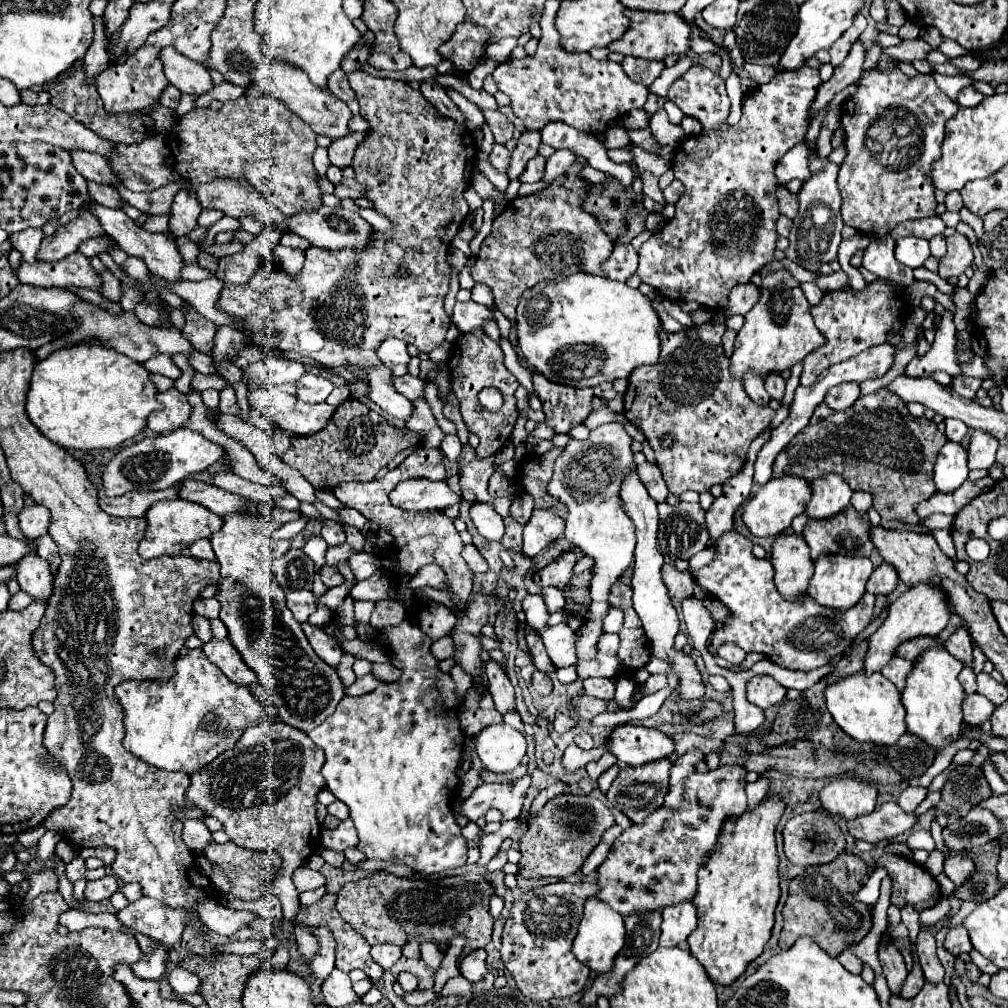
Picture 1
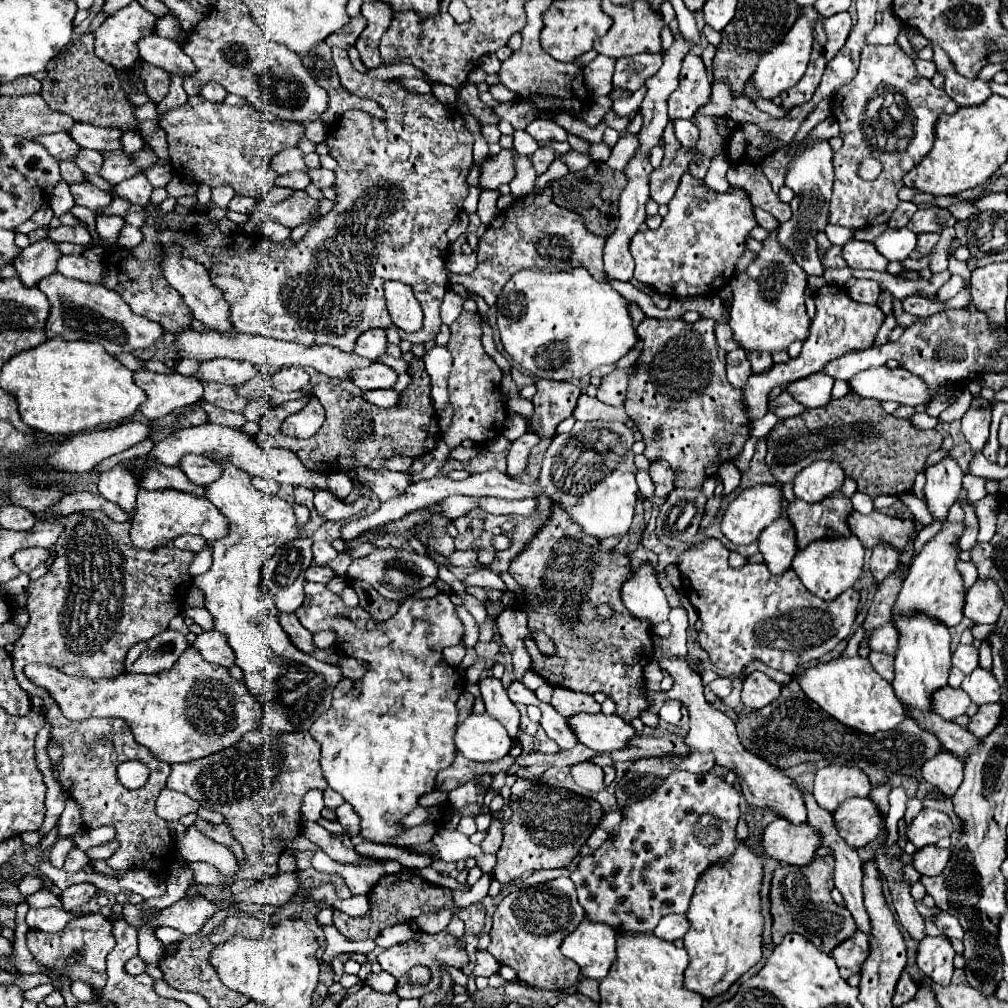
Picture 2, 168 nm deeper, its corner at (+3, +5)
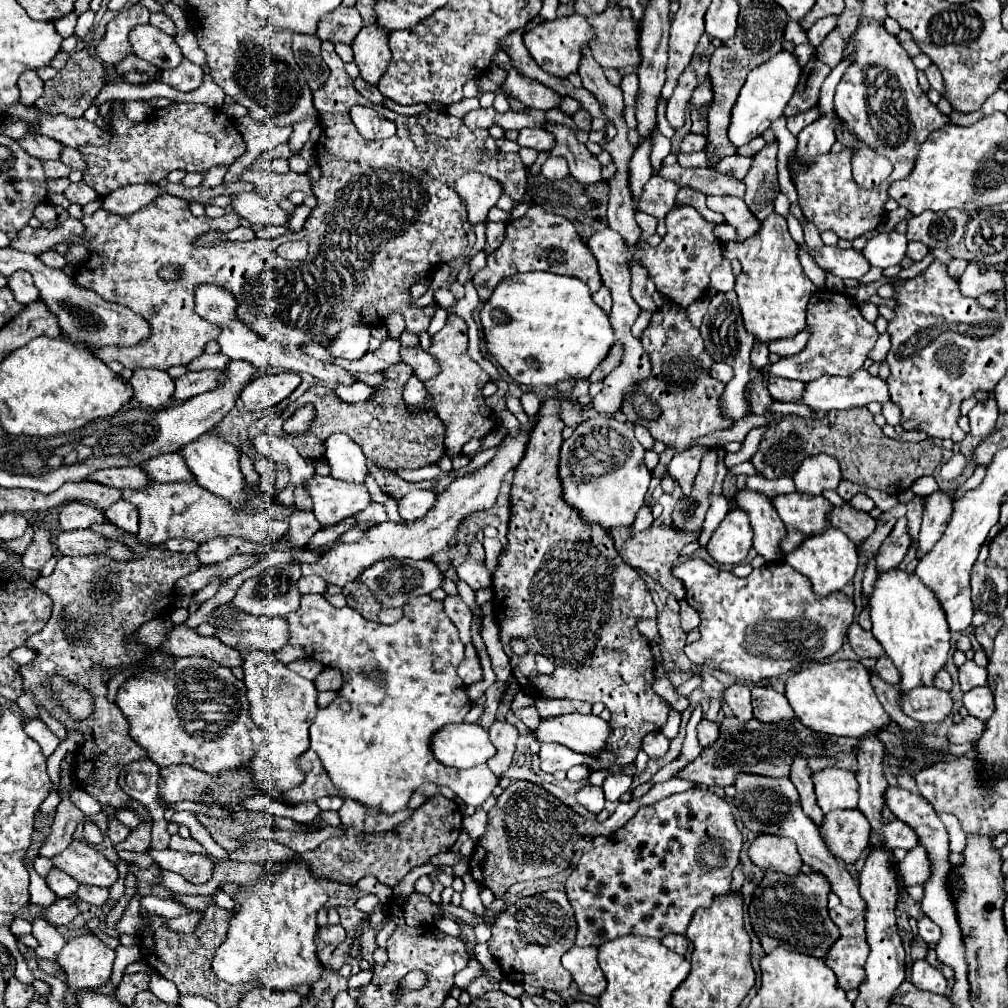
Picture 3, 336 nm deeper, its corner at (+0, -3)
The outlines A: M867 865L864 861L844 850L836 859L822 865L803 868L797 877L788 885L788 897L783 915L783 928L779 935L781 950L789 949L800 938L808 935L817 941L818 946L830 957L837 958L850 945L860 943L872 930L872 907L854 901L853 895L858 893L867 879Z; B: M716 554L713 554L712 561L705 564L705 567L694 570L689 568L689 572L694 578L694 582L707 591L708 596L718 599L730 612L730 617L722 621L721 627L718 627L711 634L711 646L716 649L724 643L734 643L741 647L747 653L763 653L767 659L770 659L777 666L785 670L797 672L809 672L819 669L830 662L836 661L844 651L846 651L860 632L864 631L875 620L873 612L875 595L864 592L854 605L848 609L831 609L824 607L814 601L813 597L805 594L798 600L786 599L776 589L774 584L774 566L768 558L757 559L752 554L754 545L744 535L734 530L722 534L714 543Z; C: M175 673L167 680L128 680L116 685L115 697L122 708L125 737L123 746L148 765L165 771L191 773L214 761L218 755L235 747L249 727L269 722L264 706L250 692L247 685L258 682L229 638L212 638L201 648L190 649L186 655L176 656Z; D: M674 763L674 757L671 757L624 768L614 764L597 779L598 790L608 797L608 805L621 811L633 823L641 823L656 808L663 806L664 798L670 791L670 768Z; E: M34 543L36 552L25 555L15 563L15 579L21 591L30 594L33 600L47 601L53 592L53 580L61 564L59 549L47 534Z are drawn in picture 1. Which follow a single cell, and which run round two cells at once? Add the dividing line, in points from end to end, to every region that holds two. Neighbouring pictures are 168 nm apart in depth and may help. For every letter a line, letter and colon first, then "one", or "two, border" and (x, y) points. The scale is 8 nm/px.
A: one
B: one
C: two, border (201, 647), (203, 653), (231, 680), (246, 686)
D: two, border (621, 768), (612, 781), (605, 793)
E: two, border (35, 553), (48, 562), (49, 572), (53, 579)

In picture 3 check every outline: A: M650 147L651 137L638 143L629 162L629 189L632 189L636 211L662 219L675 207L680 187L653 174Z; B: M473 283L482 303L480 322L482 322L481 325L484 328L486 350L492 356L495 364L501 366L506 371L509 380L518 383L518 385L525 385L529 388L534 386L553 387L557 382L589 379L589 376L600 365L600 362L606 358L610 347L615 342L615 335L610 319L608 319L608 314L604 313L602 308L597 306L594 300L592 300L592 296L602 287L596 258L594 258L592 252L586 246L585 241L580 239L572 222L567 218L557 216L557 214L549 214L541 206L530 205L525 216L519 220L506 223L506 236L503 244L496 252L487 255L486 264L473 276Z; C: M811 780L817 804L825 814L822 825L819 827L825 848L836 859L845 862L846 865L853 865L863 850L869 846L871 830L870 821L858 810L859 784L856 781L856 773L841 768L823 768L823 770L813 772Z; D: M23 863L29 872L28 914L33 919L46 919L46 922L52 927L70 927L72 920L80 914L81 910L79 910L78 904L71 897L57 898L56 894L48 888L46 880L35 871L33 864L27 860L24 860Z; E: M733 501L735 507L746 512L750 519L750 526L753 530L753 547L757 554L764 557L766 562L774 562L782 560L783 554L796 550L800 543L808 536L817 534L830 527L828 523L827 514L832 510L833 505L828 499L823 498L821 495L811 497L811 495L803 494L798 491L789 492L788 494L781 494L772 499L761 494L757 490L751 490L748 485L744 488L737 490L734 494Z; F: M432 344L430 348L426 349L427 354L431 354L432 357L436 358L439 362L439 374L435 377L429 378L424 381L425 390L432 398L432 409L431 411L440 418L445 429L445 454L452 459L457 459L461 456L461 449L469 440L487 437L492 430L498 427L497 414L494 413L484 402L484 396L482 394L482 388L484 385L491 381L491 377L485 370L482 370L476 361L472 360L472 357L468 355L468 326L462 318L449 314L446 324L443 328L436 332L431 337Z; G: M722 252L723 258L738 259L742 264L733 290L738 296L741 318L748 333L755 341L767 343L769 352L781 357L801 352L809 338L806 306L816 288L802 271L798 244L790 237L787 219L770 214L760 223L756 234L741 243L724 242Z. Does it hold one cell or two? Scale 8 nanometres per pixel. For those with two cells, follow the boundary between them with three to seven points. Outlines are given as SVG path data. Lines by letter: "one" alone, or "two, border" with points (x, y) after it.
A: two, border (653, 174), (641, 189), (637, 203)
B: two, border (593, 294), (578, 277), (549, 271), (531, 270), (504, 277), (482, 304)
C: two, border (857, 807), (836, 808), (825, 815)
D: two, border (57, 899), (45, 906), (29, 903)
E: two, border (771, 499), (771, 504), (784, 526), (784, 536), (779, 542), (782, 554)
F: one
G: two, border (805, 328), (796, 335), (780, 337), (766, 342)

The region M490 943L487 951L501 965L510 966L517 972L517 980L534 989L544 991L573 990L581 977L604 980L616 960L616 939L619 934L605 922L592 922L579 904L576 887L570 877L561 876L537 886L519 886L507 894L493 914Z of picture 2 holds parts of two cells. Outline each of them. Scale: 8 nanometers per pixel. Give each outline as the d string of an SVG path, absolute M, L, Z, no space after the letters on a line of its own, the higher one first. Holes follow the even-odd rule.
M561 876L544 884L529 886L529 888L519 886L519 889L513 890L501 900L493 914L490 931L491 944L487 947L487 951L499 964L505 964L515 970L517 980L527 986L553 993L556 993L555 990L563 990L561 993L569 992L580 981L581 971L573 960L561 953L560 946L564 938L574 932L584 918L586 918L584 908L579 904L576 887L570 877Z
M586 917L564 938L560 950L579 966L581 977L604 980L616 960L616 939L619 932Z

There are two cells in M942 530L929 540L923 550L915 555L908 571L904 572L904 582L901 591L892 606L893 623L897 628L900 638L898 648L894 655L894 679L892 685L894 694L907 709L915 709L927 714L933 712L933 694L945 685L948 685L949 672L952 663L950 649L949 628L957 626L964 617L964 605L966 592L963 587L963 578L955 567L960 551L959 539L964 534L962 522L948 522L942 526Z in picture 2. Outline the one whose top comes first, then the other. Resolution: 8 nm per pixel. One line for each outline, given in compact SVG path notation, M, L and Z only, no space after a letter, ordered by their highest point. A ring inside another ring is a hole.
M948 522L942 530L929 540L923 550L915 555L908 571L904 572L904 582L901 591L892 606L893 619L910 618L915 614L925 614L941 621L946 627L957 626L964 617L966 592L963 587L963 578L955 567L960 551L959 539L964 534L962 522Z
M925 614L893 619L900 638L894 655L894 694L907 709L933 712L933 694L948 685L952 663L949 629L941 621Z

